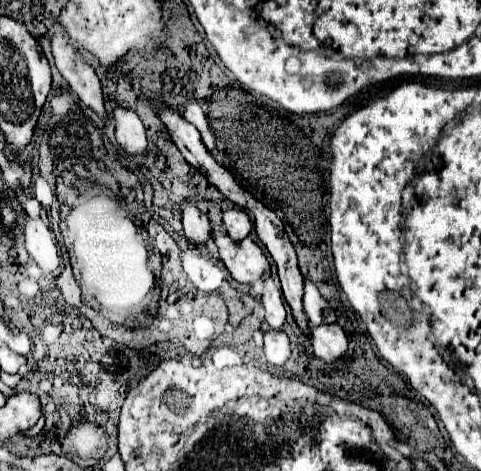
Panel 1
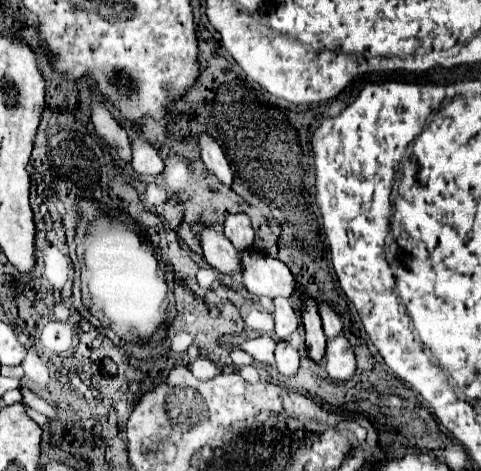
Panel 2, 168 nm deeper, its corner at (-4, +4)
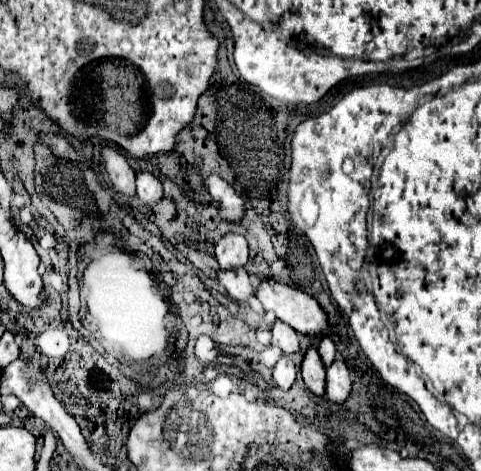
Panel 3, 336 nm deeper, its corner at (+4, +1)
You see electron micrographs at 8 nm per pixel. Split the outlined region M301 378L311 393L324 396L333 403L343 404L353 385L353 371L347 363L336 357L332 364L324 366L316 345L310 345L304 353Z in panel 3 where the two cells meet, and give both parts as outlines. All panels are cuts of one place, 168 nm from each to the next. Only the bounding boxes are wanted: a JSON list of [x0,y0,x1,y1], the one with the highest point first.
[[300,345,326,396],[325,357,353,404]]

